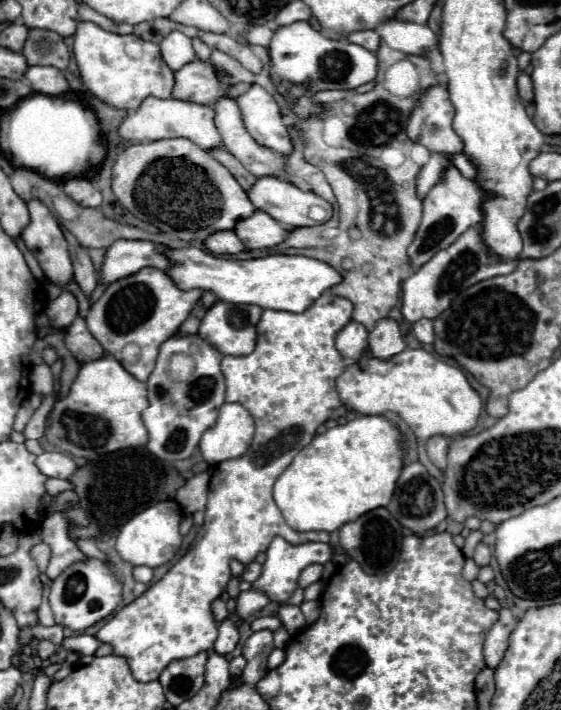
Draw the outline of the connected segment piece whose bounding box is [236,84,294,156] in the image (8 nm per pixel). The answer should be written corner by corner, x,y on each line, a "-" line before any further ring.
252,84
236,98
236,102
240,106
246,130
258,144
272,148
284,156
292,154
294,146
288,136
288,128
282,122
280,108
264,88

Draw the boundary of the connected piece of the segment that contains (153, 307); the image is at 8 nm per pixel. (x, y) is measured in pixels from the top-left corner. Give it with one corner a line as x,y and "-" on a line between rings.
142,268
140,272
106,286
102,298
92,304
86,326
108,356
116,358
122,368
140,382
146,382
156,364
160,344
176,334
200,296
200,290
176,288
164,270

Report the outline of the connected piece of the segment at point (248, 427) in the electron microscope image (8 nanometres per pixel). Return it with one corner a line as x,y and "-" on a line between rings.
224,404
214,428
200,438
200,452
208,464
240,458
254,436
254,420
240,404

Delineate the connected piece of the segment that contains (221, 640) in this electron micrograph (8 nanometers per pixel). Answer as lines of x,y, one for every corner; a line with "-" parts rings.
226,618
218,628
218,638
214,642
214,652
222,654
222,656
230,654
236,648
236,644
238,644
238,628
230,618

